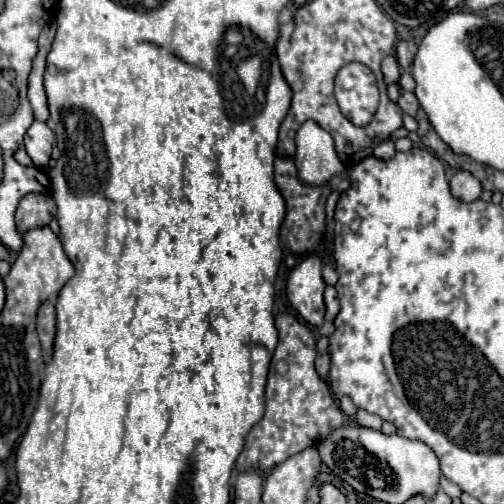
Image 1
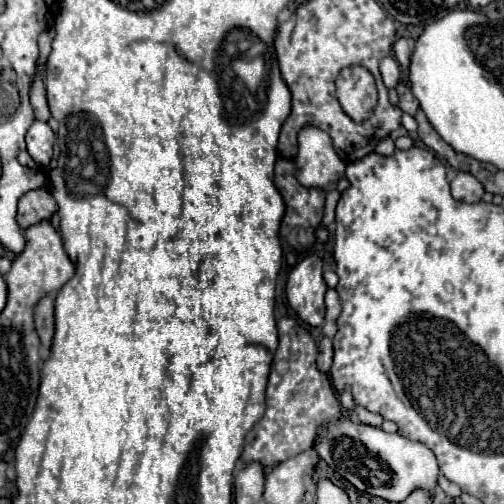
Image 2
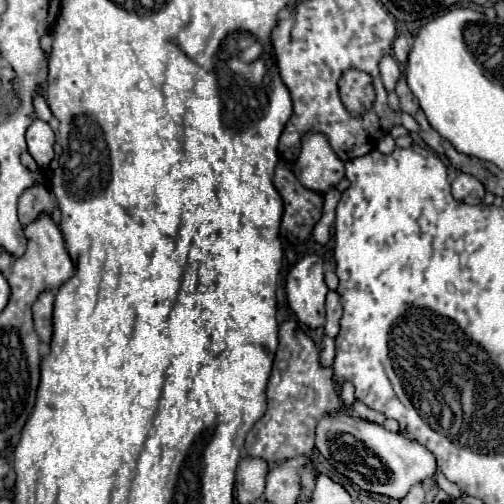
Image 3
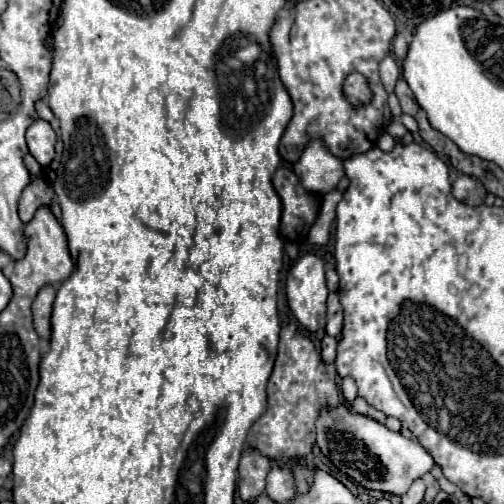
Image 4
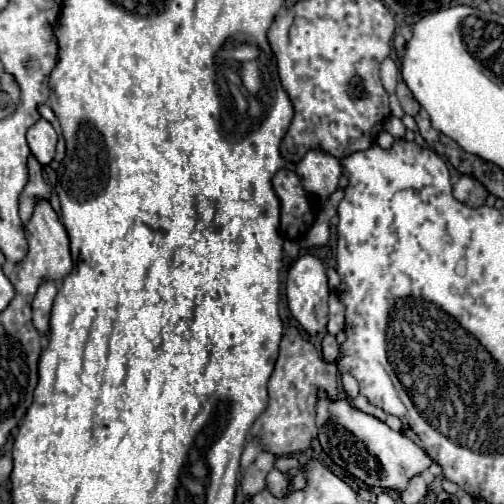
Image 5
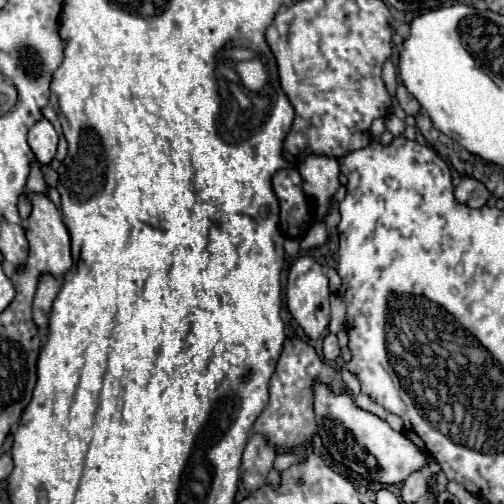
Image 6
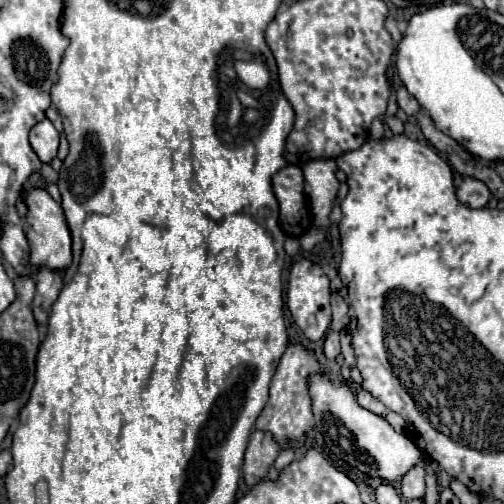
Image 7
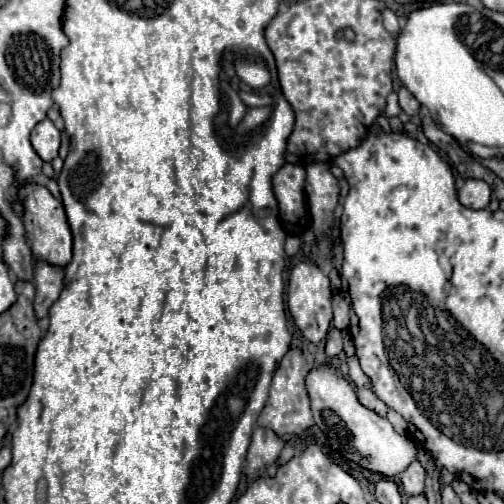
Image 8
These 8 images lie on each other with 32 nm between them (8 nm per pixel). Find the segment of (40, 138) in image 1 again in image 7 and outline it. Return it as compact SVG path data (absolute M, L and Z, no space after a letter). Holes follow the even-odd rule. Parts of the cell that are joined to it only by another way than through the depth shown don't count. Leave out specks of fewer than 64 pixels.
M44 118L30 130L30 146L38 154L42 162L50 162L58 154L58 144L60 144L60 134L54 128L54 124Z

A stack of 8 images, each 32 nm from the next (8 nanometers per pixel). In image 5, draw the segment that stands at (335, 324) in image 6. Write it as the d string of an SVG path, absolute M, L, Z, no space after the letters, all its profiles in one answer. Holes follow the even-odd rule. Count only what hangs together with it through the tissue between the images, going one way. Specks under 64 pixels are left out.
M330 294L330 324L328 324L328 332L330 334L338 334L344 328L344 304L340 302L338 294Z

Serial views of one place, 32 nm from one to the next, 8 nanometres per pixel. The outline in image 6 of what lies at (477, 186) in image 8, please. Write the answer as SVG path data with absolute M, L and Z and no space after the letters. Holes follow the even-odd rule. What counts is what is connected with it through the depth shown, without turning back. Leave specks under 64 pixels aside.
M464 176L462 182L456 186L456 192L454 192L456 200L470 206L470 208L482 208L486 206L486 200L490 196L488 188L478 182L476 178L470 178L470 176Z

